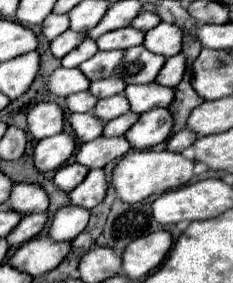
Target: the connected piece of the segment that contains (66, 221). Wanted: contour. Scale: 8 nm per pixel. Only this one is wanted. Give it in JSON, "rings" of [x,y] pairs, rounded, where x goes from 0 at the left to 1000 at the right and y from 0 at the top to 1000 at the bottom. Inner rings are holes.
{"rings":[[[292,721],[240,749],[240,763],[215,784],[206,834],[223,848],[309,848],[326,841],[378,792],[386,742],[326,735],[318,721]]]}

